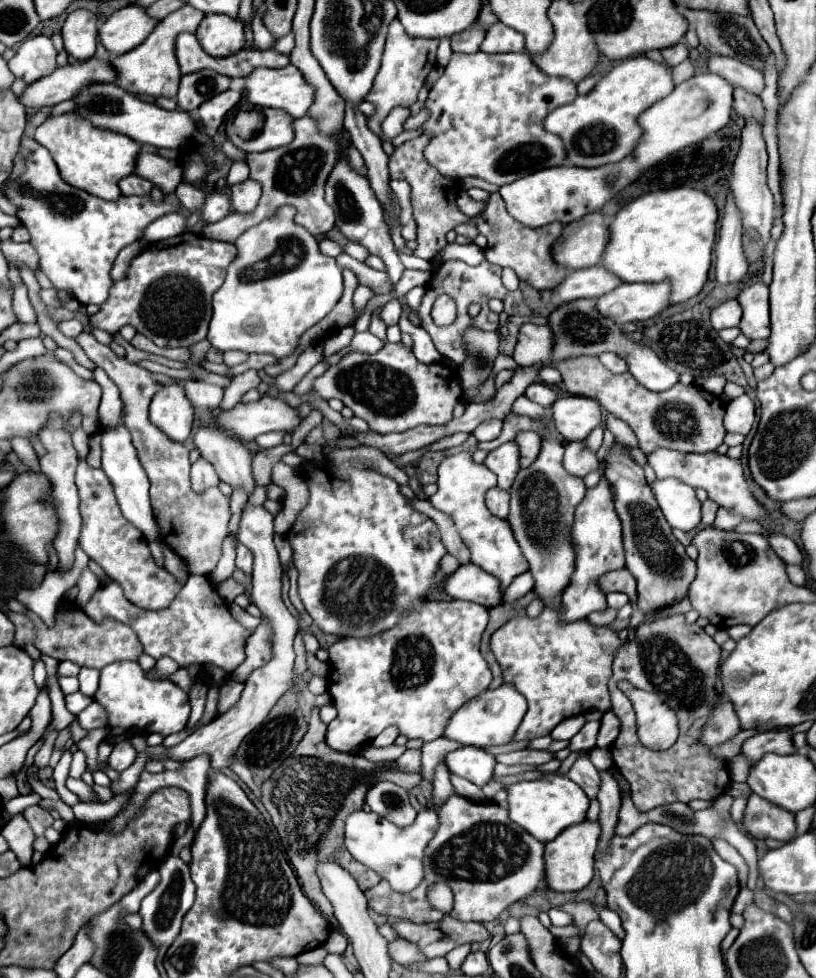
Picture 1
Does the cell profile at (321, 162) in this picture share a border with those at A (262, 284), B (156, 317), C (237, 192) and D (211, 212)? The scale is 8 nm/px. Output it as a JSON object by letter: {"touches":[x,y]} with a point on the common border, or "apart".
{"A":{"touches":[274,216]},"B":{"touches":[215,239]},"C":{"touches":[258,200]},"D":{"touches":[218,220]}}

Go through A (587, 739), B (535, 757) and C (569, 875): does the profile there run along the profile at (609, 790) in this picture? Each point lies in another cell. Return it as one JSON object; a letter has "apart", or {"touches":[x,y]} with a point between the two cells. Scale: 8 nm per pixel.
{"A":"apart","B":"apart","C":{"touches":[599,834]}}

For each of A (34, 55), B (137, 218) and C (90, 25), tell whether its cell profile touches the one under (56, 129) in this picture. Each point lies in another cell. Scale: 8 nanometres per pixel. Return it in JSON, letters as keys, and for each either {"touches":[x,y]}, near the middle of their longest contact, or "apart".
{"A":"apart","B":{"touches":[66,181]},"C":"apart"}

